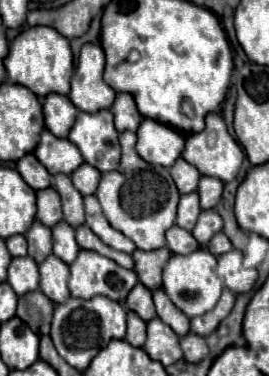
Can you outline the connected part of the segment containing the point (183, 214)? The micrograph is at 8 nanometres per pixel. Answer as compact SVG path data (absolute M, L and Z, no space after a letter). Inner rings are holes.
M193 191L189 195L181 195L179 209L177 209L177 225L191 231L195 227L195 223L197 223L199 213L201 213L201 205L199 205L197 191Z

